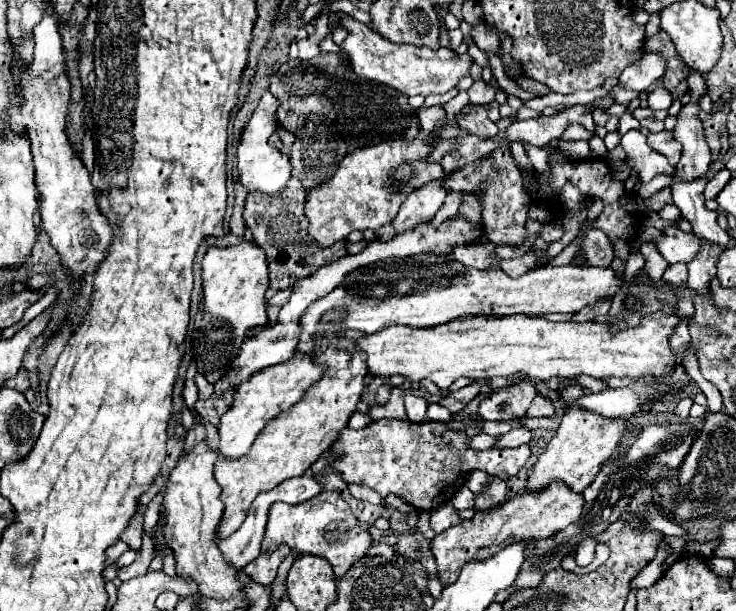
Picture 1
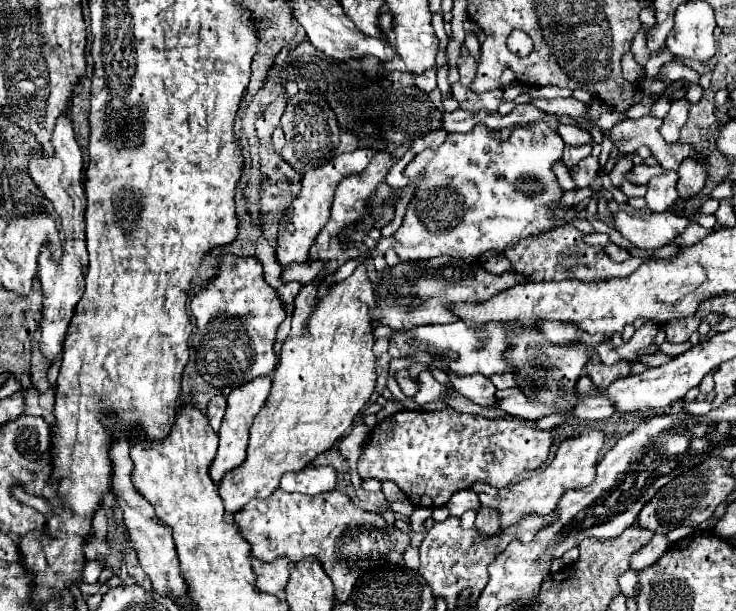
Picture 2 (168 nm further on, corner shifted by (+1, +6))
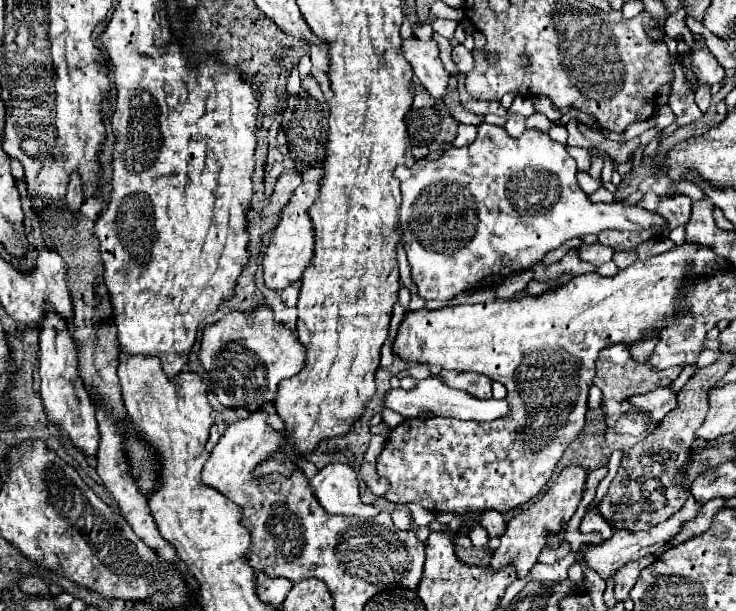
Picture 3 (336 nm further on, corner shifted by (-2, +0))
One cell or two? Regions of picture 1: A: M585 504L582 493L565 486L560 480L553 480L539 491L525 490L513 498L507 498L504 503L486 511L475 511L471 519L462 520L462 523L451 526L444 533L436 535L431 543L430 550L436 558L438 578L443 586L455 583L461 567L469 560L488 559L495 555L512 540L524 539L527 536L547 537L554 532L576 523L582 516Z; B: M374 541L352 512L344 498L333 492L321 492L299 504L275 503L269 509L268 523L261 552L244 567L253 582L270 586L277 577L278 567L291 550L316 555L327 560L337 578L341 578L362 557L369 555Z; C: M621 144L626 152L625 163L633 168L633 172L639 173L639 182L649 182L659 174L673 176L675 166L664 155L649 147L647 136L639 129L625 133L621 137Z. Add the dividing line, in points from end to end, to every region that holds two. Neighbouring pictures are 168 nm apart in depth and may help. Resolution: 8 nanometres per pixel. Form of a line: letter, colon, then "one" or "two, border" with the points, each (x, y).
A: one
B: two, border (291, 549), (285, 543), (281, 543), (272, 550), (263, 550), (261, 552)
C: one

